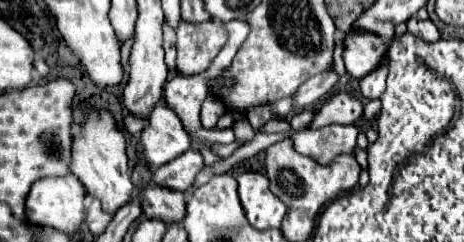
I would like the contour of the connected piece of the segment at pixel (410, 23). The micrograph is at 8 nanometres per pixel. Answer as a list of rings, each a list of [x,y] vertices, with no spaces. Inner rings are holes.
[[[417,16],[407,20],[407,30],[427,42],[437,42],[441,38],[441,32],[437,30],[437,26],[431,20],[419,20]]]

